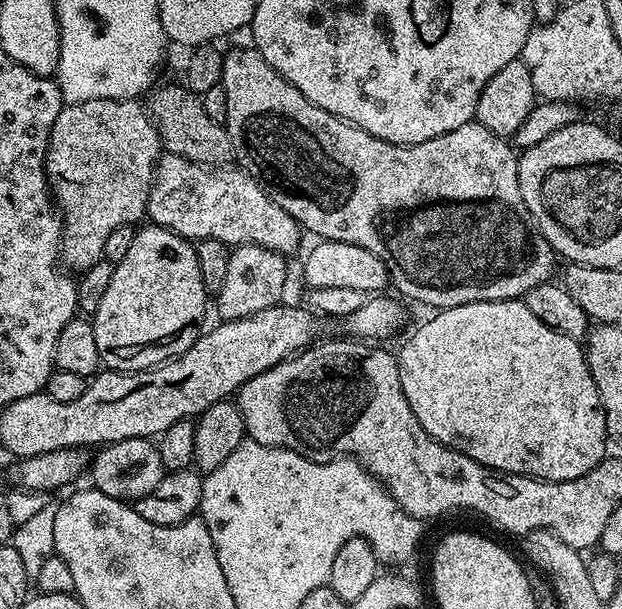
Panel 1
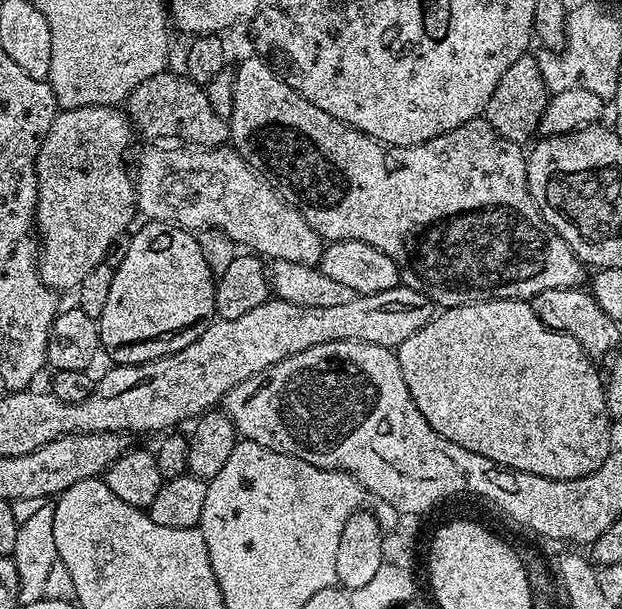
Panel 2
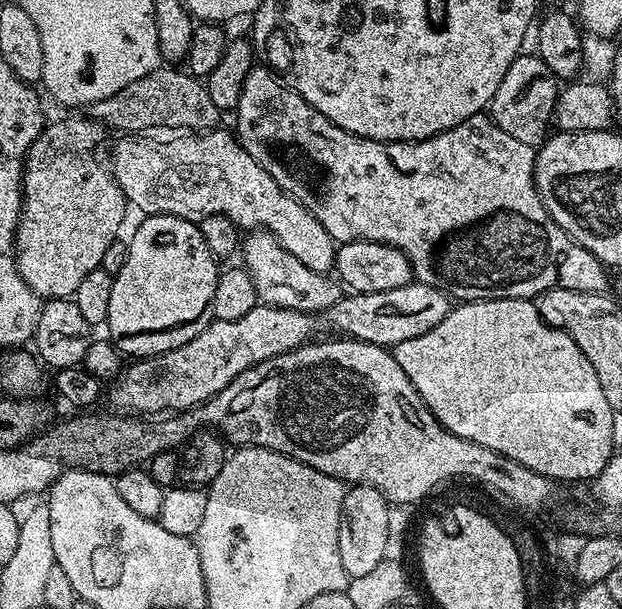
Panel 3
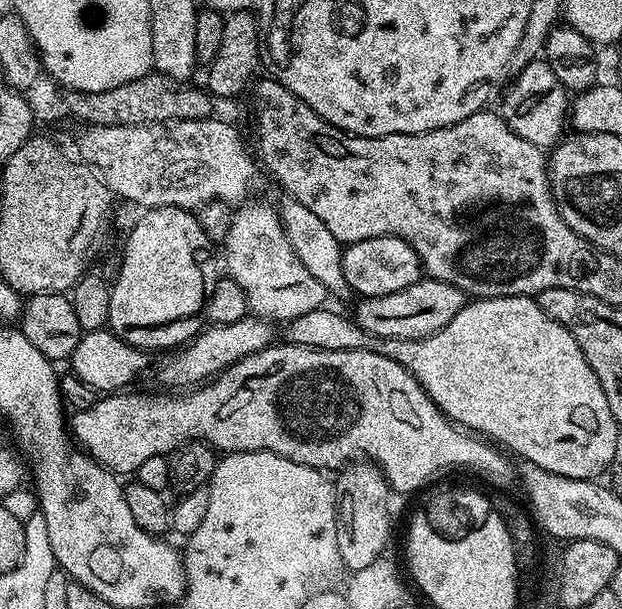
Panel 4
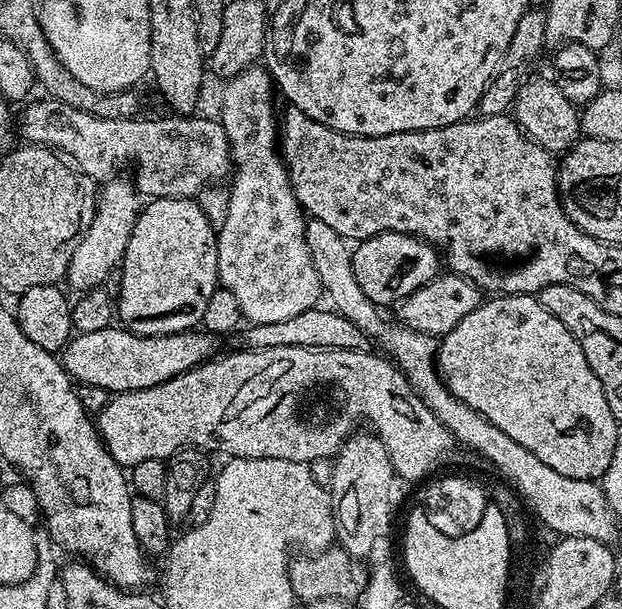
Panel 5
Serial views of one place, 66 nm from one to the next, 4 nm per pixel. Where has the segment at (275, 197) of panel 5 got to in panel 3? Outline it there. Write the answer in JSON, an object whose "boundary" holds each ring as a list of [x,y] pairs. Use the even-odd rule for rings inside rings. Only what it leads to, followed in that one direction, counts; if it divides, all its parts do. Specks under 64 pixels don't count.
{"boundary":[[[249,231],[242,240],[242,256],[243,252],[243,267],[247,268],[250,278],[254,278],[254,290],[263,303],[319,314],[340,301],[341,285],[331,275],[310,270],[310,266],[302,266],[302,262],[298,262],[298,258],[287,252],[269,232]]]}

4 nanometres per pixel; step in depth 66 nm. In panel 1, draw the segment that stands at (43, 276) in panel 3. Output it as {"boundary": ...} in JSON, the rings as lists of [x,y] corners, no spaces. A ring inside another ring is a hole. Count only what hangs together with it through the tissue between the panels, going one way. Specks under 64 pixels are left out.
{"boundary":[[[134,99],[64,104],[54,118],[44,173],[62,217],[60,258],[73,273],[81,274],[98,263],[106,237],[118,226],[136,226],[145,219],[162,139],[149,109],[140,103]]]}

